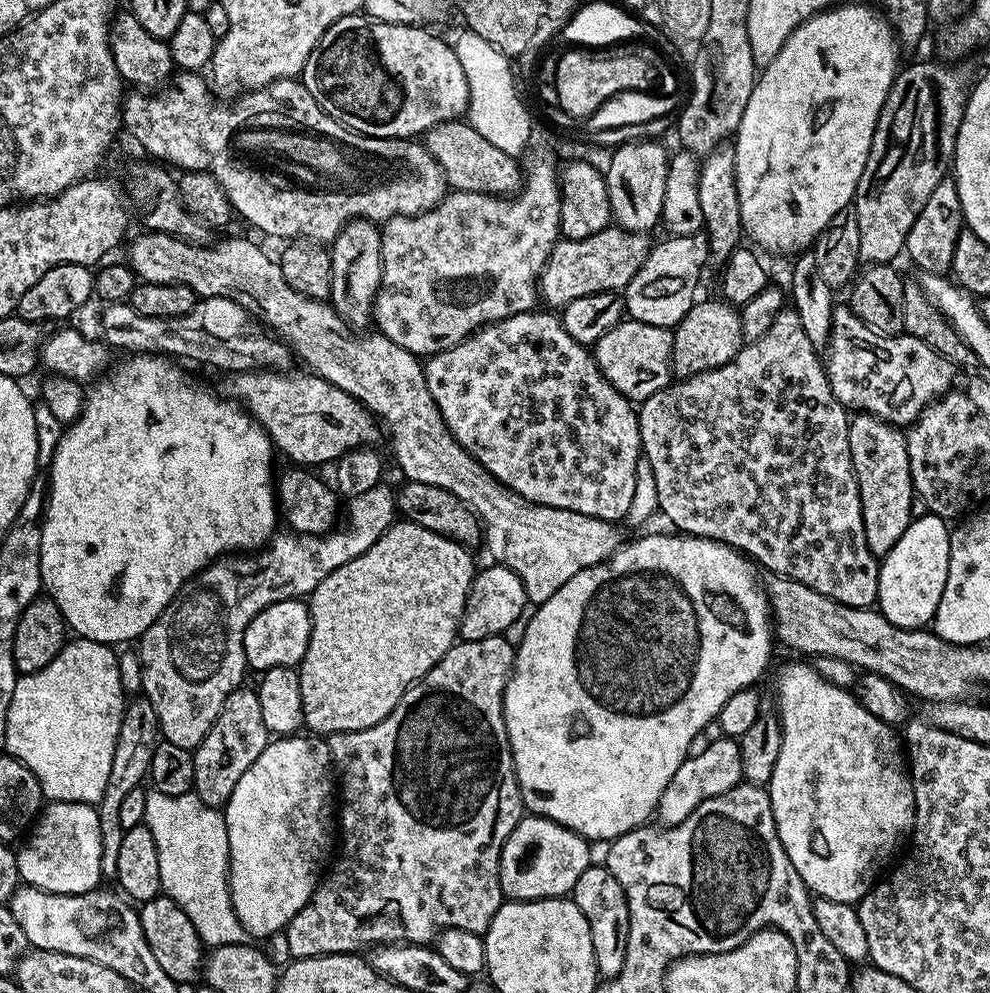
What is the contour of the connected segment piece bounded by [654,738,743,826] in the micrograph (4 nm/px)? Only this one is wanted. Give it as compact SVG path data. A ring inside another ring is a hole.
M721 738L708 743L702 754L689 756L674 770L674 778L666 782L666 790L662 790L662 798L654 813L661 825L681 824L706 798L714 798L718 794L726 794L742 780L742 756L740 745L735 739ZM660 819L660 820L659 820Z

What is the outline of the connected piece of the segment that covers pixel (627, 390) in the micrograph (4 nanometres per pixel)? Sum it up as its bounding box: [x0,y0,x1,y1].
[594,318,673,402]

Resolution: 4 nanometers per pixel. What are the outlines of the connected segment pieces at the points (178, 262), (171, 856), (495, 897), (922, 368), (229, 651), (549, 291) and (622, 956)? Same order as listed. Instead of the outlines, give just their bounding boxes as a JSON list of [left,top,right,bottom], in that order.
[[127,231,621,606],[144,788,246,949],[282,634,525,960],[826,306,958,426],[139,482,398,750],[538,226,650,310],[570,866,630,977]]

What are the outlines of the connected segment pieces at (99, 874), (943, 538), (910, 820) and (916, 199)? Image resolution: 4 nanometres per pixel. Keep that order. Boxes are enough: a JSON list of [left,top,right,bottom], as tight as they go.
[[16,800,103,895],[876,515,952,628],[767,663,916,905],[854,61,970,264]]

